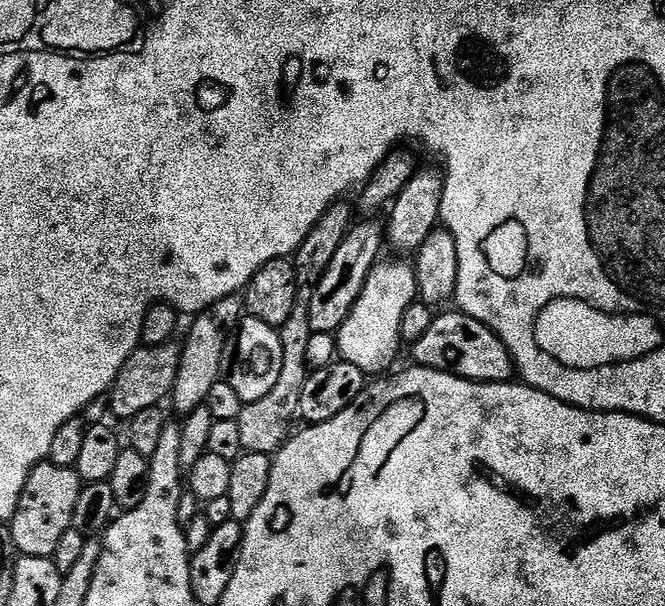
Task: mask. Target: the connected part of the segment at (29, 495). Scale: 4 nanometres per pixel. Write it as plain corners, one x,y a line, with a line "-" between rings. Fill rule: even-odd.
41,462
28,473
10,521
12,547
20,556
55,557
62,534
72,527
74,506
78,506
81,487
82,481
75,468

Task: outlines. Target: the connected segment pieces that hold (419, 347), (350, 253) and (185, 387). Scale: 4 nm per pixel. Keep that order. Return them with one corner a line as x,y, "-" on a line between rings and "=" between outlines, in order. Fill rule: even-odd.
453,310
437,315
430,322
430,330
418,338
416,344
411,345
410,352
417,365
422,368
433,368
439,372
445,372
451,376
460,376
464,380
477,380
479,384
503,384
511,381
514,376
512,356
498,337
493,334
482,322
470,318
464,312
=
376,218
357,221
339,244
337,253
330,260
326,274
322,276
312,292
308,315
312,332
335,333
349,316
370,270
379,261
382,254
380,250
382,246
384,248
386,242
385,225
378,221
379,219
=
239,295
228,296
224,300
214,302
204,311
195,313
193,320
196,321
193,322
192,329
189,330
188,337
180,348
178,378
174,382
170,397
170,404
173,404
180,414
193,412
207,401
210,386
214,386
214,382
222,376
220,367
226,342
244,315
244,302

